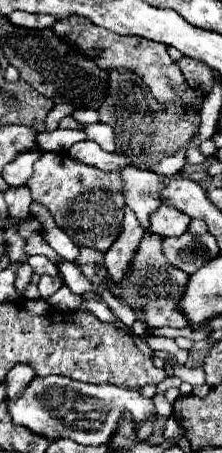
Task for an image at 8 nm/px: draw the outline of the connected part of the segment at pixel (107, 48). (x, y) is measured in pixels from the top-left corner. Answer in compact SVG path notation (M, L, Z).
M78 16L56 22L54 32L56 32L56 36L66 38L70 44L76 44L86 54L90 54L90 56L98 54L98 58L94 58L98 68L102 68L102 70L116 68L116 70L138 72L144 78L144 82L150 86L156 100L160 100L160 102L168 100L168 102L180 104L180 100L178 100L178 96L174 94L172 88L174 86L182 88L182 84L186 84L186 82L184 82L184 76L182 76L178 64L168 56L164 44L154 42L154 40L146 40L146 38L138 38L138 36L120 36L120 34L114 34L106 28L94 26L90 20L78 18Z

